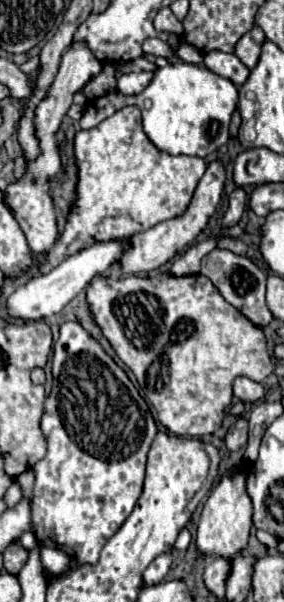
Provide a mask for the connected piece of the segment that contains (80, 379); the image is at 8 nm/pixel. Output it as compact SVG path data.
M64 322L60 328L60 338L54 344L54 356L52 356L52 376L54 376L54 384L50 390L50 396L46 398L44 404L44 416L40 422L42 434L48 442L48 452L46 456L34 466L34 494L32 494L32 526L34 526L34 534L38 538L38 542L42 546L48 548L58 548L60 552L66 552L70 558L78 560L80 564L96 564L100 558L100 552L104 548L104 544L118 532L118 528L124 524L124 520L130 516L130 512L134 510L140 494L142 494L142 484L144 484L144 472L146 472L146 454L150 450L150 444L158 432L156 422L150 414L148 404L144 402L144 398L140 396L140 392L134 388L134 384L130 382L130 378L126 376L126 372L114 362L112 356L106 354L106 350L102 348L102 344L92 338L82 326L80 322Z

